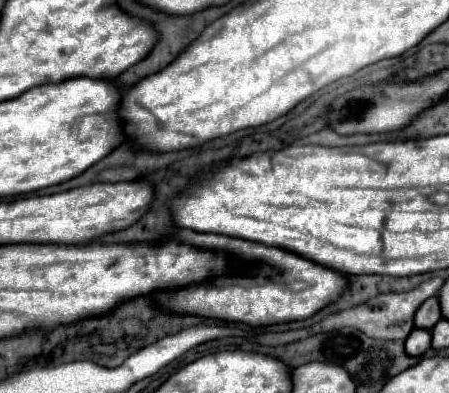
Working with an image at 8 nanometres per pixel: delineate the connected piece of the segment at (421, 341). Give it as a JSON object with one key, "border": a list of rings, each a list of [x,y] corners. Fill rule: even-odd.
{"border":[[[414,328],[410,332],[410,338],[406,338],[406,344],[404,344],[406,354],[410,354],[410,356],[422,356],[428,348],[430,348],[430,334],[428,334],[428,330]]]}

